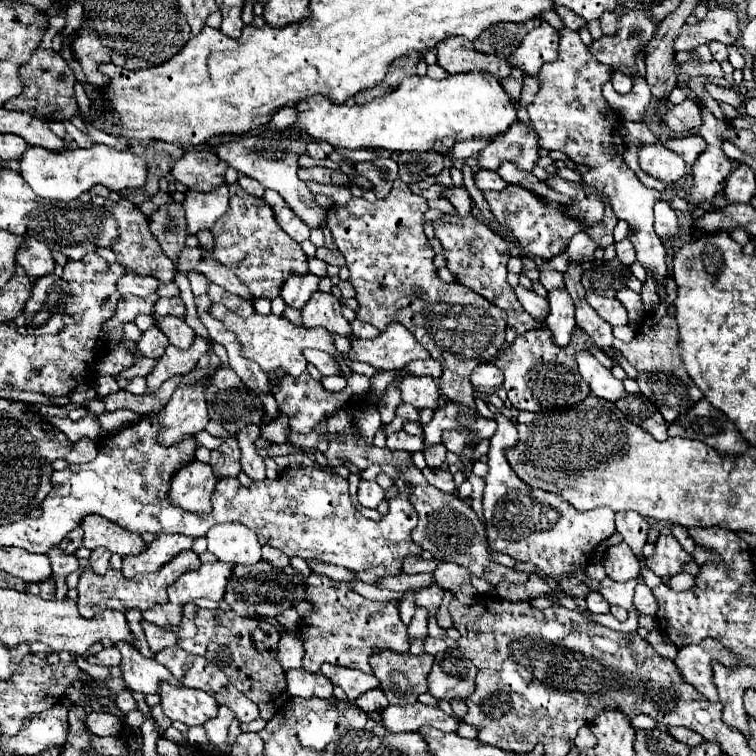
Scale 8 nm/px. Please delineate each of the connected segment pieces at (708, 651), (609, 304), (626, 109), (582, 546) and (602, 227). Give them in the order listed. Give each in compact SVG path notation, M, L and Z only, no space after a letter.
M703 639L697 645L687 645L679 649L675 657L675 665L683 679L693 685L709 703L717 701L717 689L711 677L711 661L719 661L727 667L735 667L737 659L731 651L727 651L717 639Z
M587 291L585 299L607 323L611 323L611 325L627 325L627 311L617 299L607 299L607 297L595 295L591 291Z
M633 75L633 89L631 93L620 95L612 87L610 81L606 82L602 87L602 93L607 103L611 105L611 109L627 121L635 121L635 123L643 123L643 115L649 107L649 103L653 101L653 95L645 83L645 79L641 75Z
M501 413L495 415L495 421L497 431L491 437L491 447L487 455L489 475L485 477L487 485L483 493L483 515L491 549L497 553L511 555L517 561L533 563L547 577L561 579L565 575L573 575L575 579L585 581L587 587L601 591L601 583L587 577L587 565L597 545L617 531L615 513L609 507L599 507L581 513L559 495L547 493L543 489L533 489L523 483L505 457L505 449L517 443L515 423Z
M601 198L605 205L605 215L603 215L603 221L601 223L597 223L597 225L593 225L593 227L589 227L587 229L587 233L595 239L595 241L599 241L599 245L601 247L607 247L607 245L611 245L613 243L613 229L615 229L615 225L617 225L617 217L613 215L613 209L607 205L608 203L606 198Z

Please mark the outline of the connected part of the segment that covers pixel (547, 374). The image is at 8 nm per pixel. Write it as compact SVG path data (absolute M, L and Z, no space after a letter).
M542 321L543 327L538 330L527 331L523 335L517 335L517 341L509 345L503 355L497 355L495 365L503 371L505 381L503 387L507 391L507 397L513 407L519 411L547 411L547 409L561 409L561 407L571 407L579 401L583 401L589 395L589 385L577 371L575 363L575 351L583 347L585 339L585 349L593 345L591 337L583 333L579 327L573 333L573 341L569 347L555 347L553 336Z

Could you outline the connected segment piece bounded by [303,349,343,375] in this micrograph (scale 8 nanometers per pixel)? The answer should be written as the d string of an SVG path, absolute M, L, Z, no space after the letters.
M305 349L303 351L305 359L309 363L313 363L321 375L343 375L339 363L329 355L329 353L323 353L323 351L315 351L315 349Z

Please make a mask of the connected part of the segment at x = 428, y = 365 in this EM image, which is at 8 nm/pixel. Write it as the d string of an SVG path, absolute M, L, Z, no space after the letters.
M425 359L425 361L411 361L405 371L409 371L411 375L429 375L433 379L441 377L441 363L437 363L437 359Z

